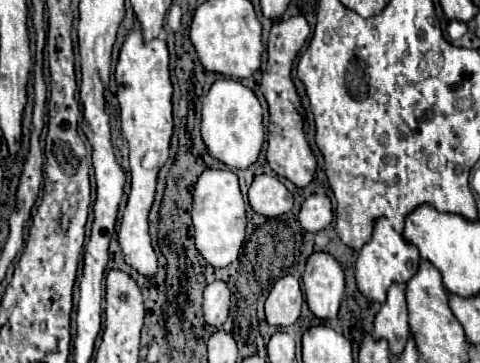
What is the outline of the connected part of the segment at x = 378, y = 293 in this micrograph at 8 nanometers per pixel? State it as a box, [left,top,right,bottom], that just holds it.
[354,218,420,304]

